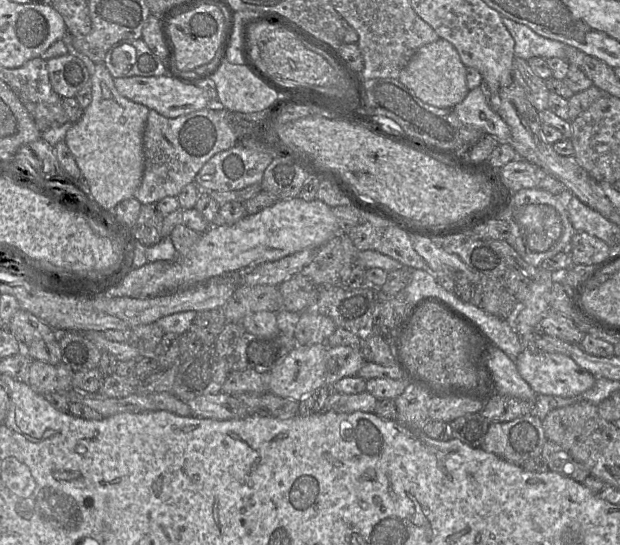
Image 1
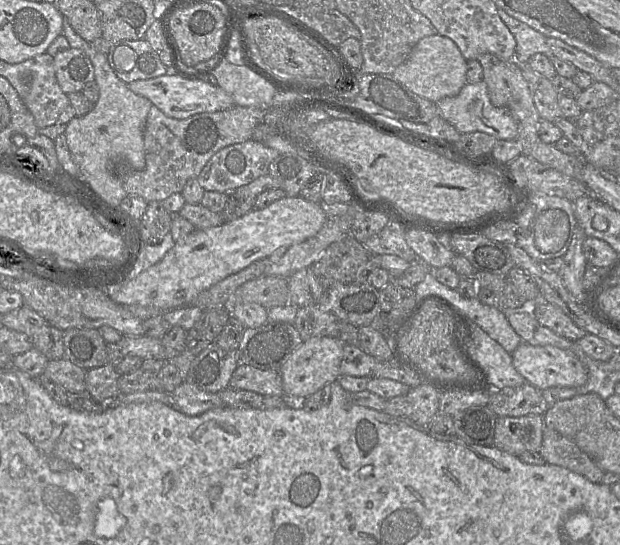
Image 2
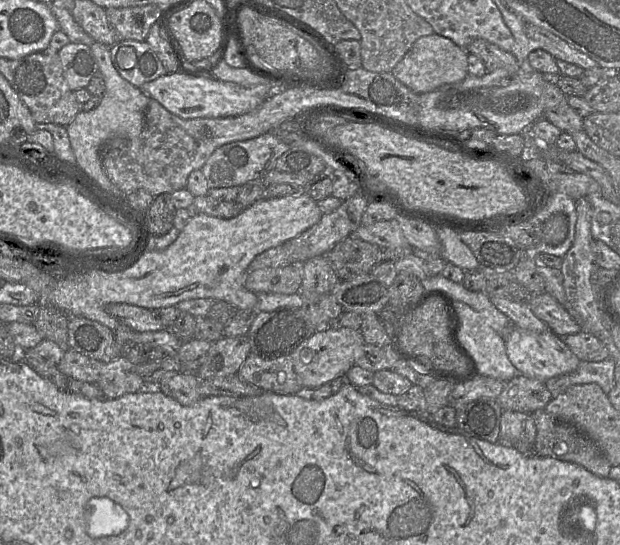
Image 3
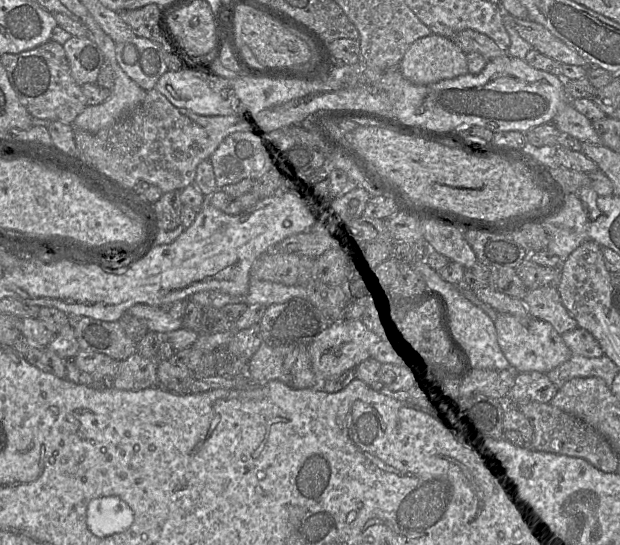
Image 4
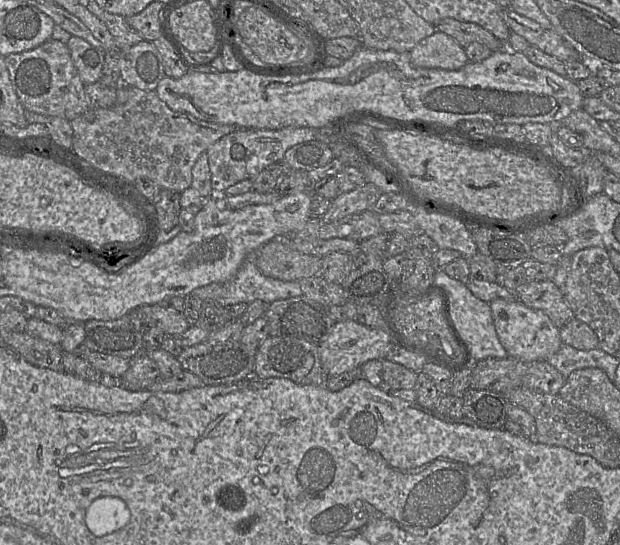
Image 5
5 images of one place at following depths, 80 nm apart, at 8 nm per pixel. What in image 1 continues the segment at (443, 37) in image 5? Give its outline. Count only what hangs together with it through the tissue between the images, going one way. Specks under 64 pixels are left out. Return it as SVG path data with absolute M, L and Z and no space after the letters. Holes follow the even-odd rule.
M442 38L420 47L400 71L398 80L421 101L437 108L453 109L469 92L466 66L455 47Z

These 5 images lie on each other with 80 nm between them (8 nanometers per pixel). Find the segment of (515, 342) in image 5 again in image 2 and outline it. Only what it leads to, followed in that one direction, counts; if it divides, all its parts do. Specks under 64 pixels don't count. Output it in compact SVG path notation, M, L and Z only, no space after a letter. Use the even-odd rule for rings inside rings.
M521 342L511 353L512 363L526 382L543 391L550 387L580 387L588 380L587 368L571 352L552 346L536 346Z

